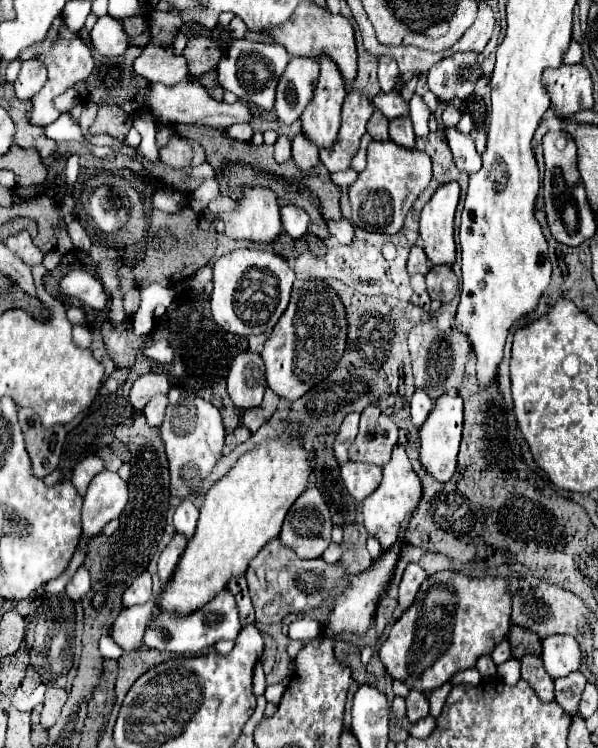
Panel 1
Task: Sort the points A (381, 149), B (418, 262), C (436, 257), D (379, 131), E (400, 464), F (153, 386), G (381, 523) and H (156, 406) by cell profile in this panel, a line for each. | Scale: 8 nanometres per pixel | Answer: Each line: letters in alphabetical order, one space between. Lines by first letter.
A
B
C
D
E G
F
H

